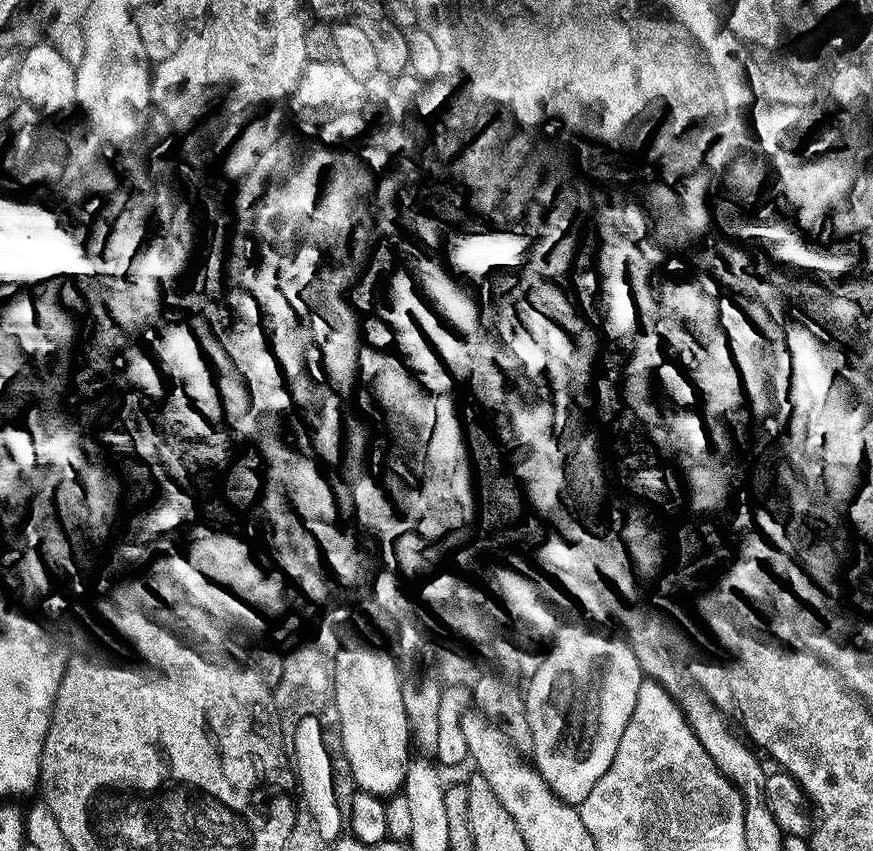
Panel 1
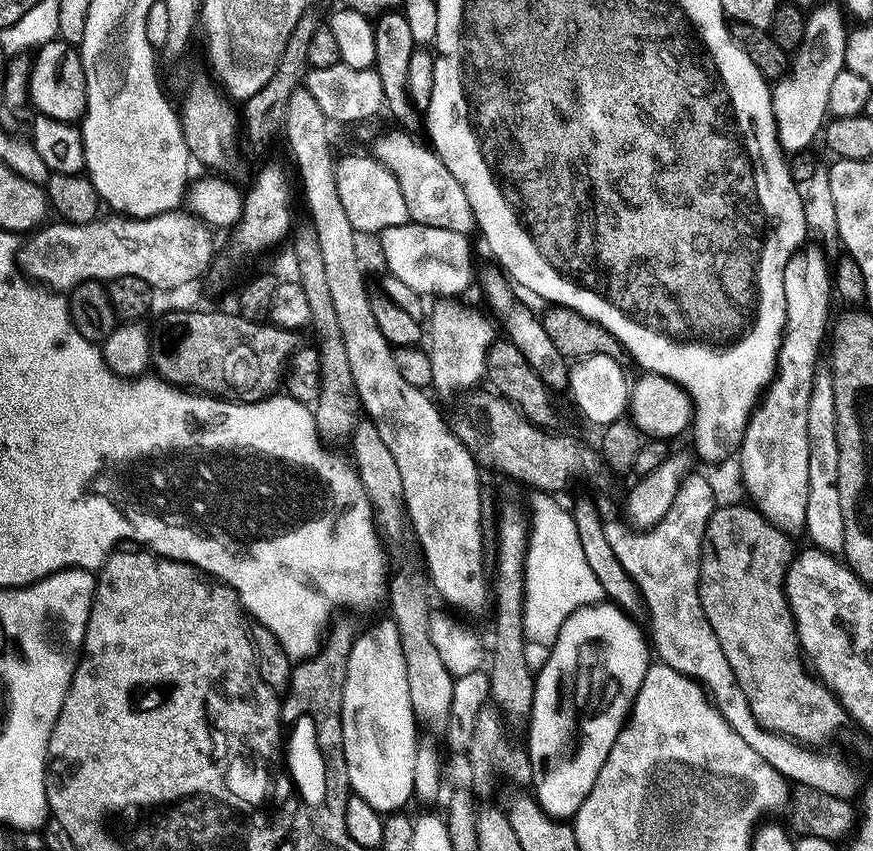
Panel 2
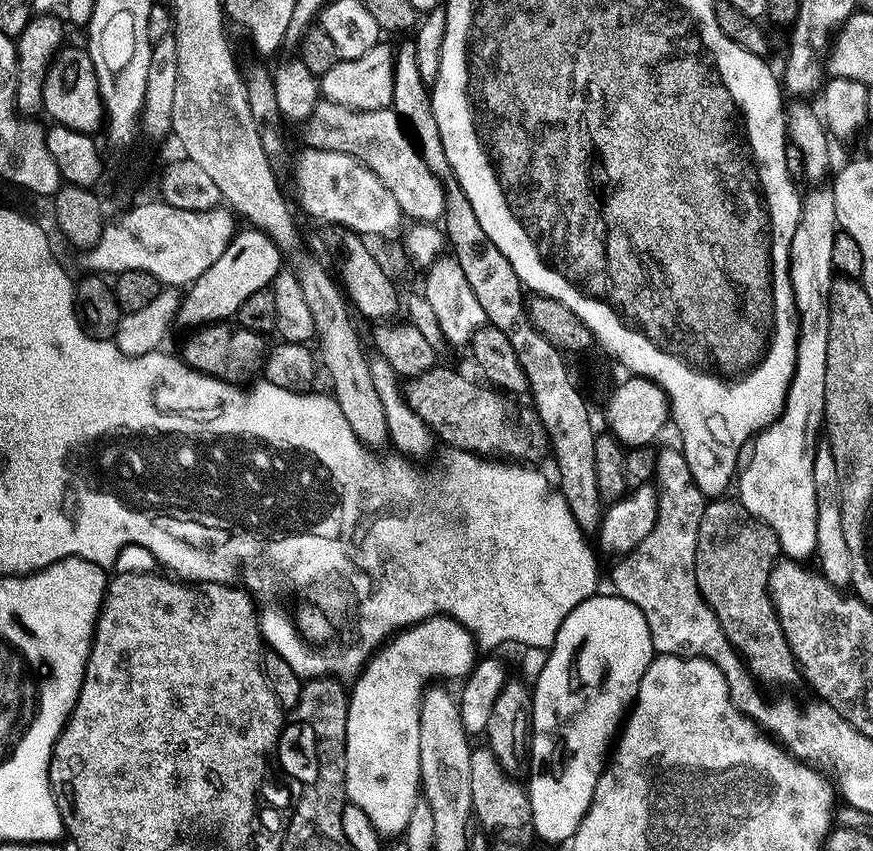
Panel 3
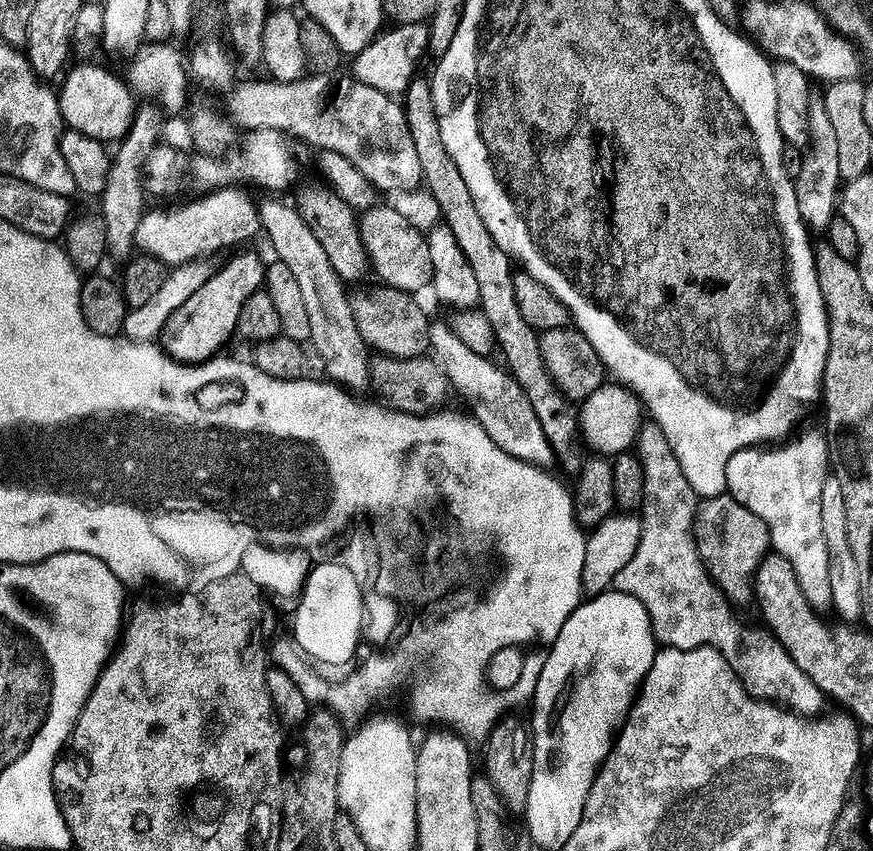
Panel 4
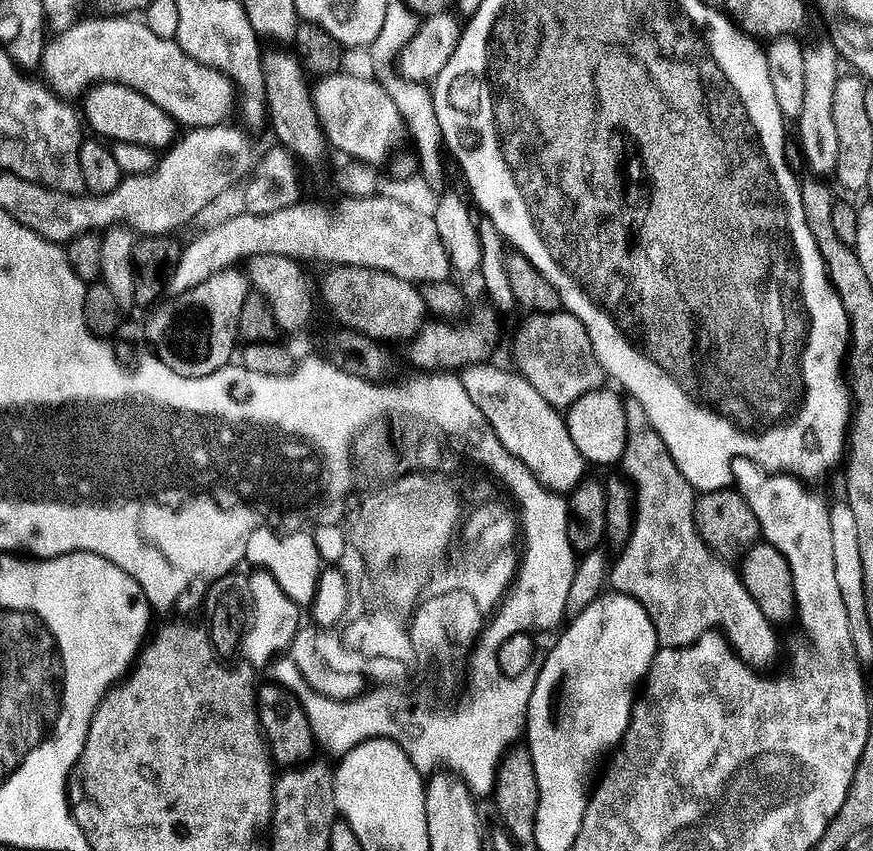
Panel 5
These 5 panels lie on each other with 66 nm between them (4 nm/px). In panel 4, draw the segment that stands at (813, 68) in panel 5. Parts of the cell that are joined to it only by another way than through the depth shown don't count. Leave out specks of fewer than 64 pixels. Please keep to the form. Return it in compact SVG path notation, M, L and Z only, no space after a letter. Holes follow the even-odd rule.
M820 98L813 99L809 108L809 138L811 143L806 149L808 157L800 168L800 177L797 175L794 180L796 197L805 224L813 229L824 230L837 215L838 193L841 191L842 181L838 166L838 134L834 134L834 125L830 123L828 107Z

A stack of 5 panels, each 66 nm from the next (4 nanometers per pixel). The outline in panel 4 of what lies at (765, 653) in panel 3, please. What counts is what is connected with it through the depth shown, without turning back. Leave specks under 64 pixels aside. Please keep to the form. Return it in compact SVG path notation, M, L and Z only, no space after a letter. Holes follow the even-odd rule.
M725 494L710 496L697 503L692 529L696 539L696 549L700 555L700 563L708 571L712 583L733 605L748 603L751 605L754 600L756 571L770 555L772 548L772 539L766 522L762 522L758 514L742 506L742 502Z

